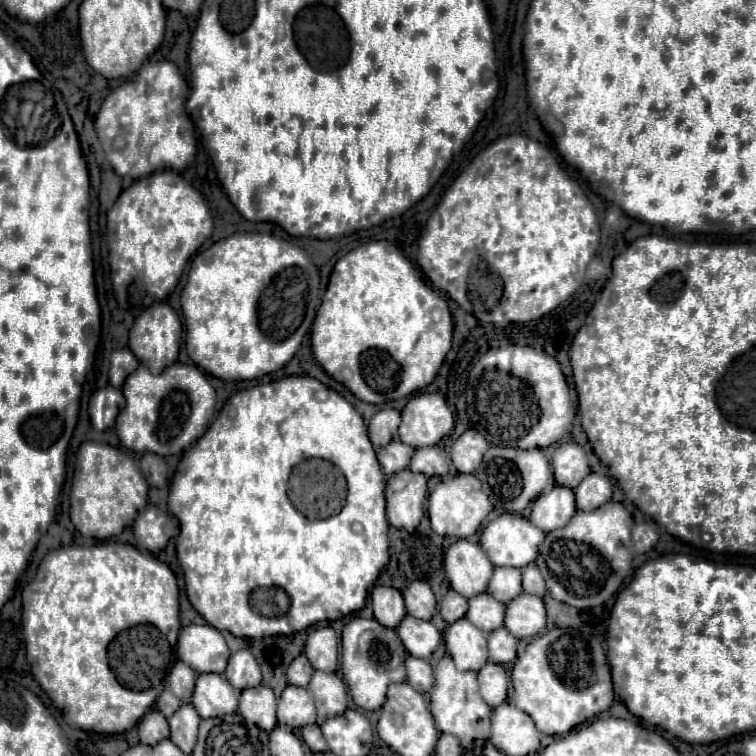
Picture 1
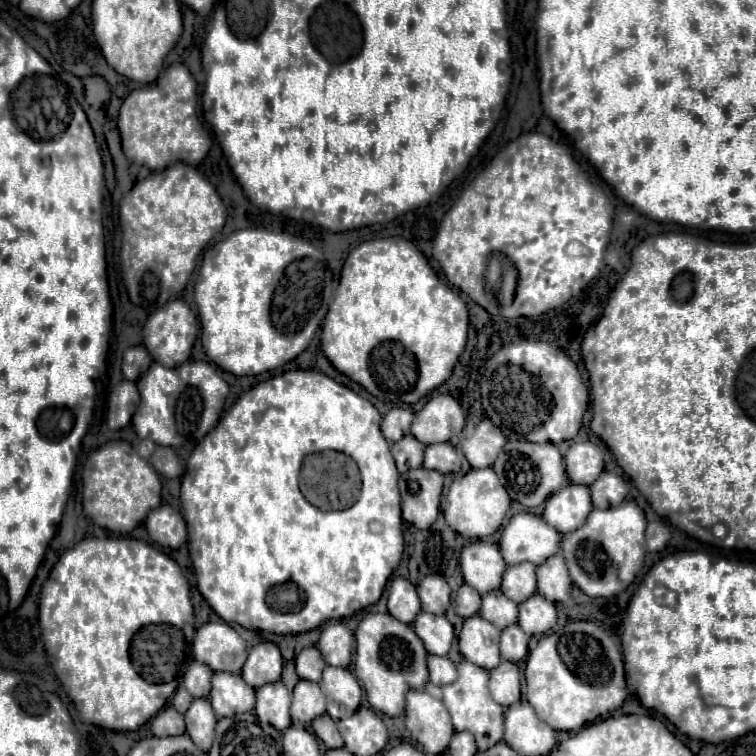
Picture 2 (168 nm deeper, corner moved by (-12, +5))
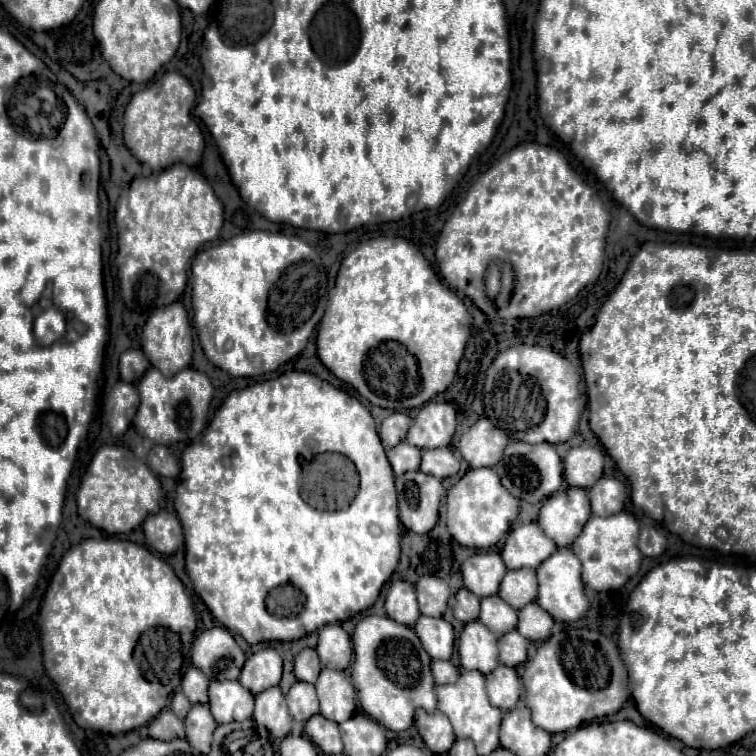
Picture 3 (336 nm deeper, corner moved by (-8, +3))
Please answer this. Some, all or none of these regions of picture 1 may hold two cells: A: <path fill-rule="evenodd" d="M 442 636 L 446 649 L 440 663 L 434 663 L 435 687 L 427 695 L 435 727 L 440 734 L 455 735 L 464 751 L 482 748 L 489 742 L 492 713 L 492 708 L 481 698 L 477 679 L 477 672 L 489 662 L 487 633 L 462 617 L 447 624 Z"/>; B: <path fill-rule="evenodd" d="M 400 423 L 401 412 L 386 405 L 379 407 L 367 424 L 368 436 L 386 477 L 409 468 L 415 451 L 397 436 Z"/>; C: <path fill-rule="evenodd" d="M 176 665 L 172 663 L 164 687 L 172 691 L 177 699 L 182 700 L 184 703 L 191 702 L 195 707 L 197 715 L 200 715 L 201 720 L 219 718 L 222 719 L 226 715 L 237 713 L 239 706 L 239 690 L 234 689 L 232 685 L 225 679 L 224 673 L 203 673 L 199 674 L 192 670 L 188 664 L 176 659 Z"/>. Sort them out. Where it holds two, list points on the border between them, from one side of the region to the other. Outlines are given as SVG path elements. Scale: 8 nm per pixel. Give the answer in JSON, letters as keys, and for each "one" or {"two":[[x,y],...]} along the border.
{"A":{"two":[[444,653],[451,658],[459,670],[473,670],[476,672]]},"B":{"two":[[396,436],[386,445],[376,449]]},"C":{"two":[[199,674],[194,681],[190,697],[191,701]]}}

